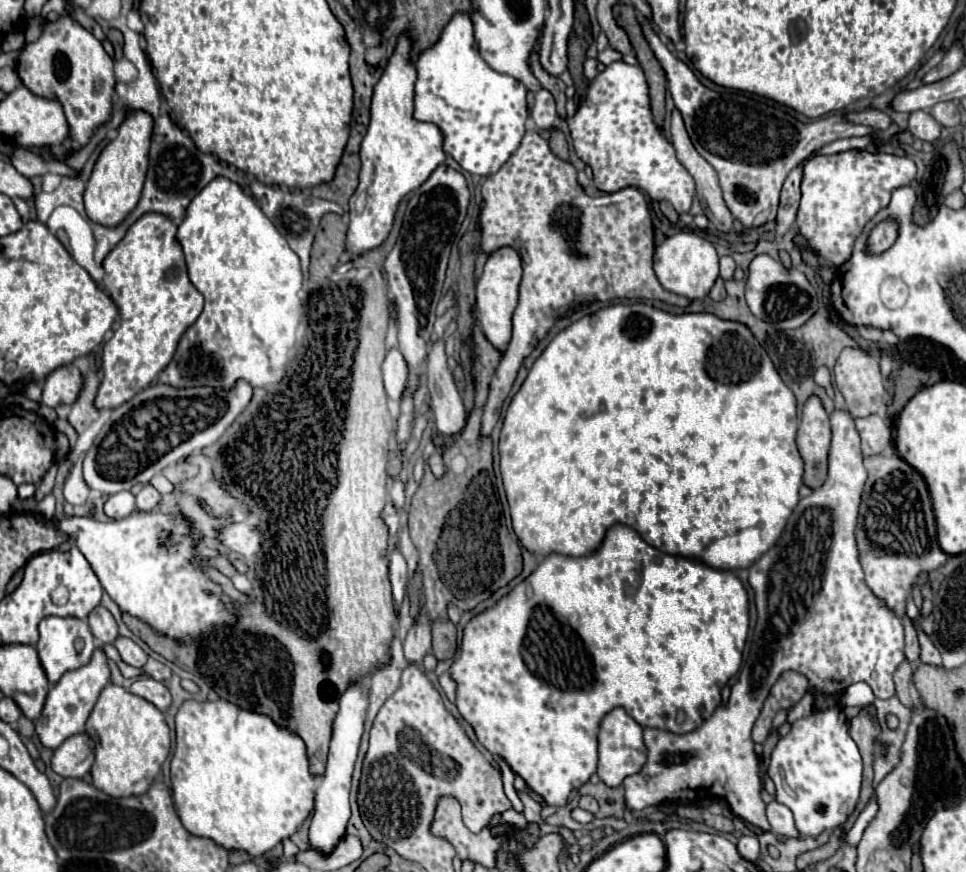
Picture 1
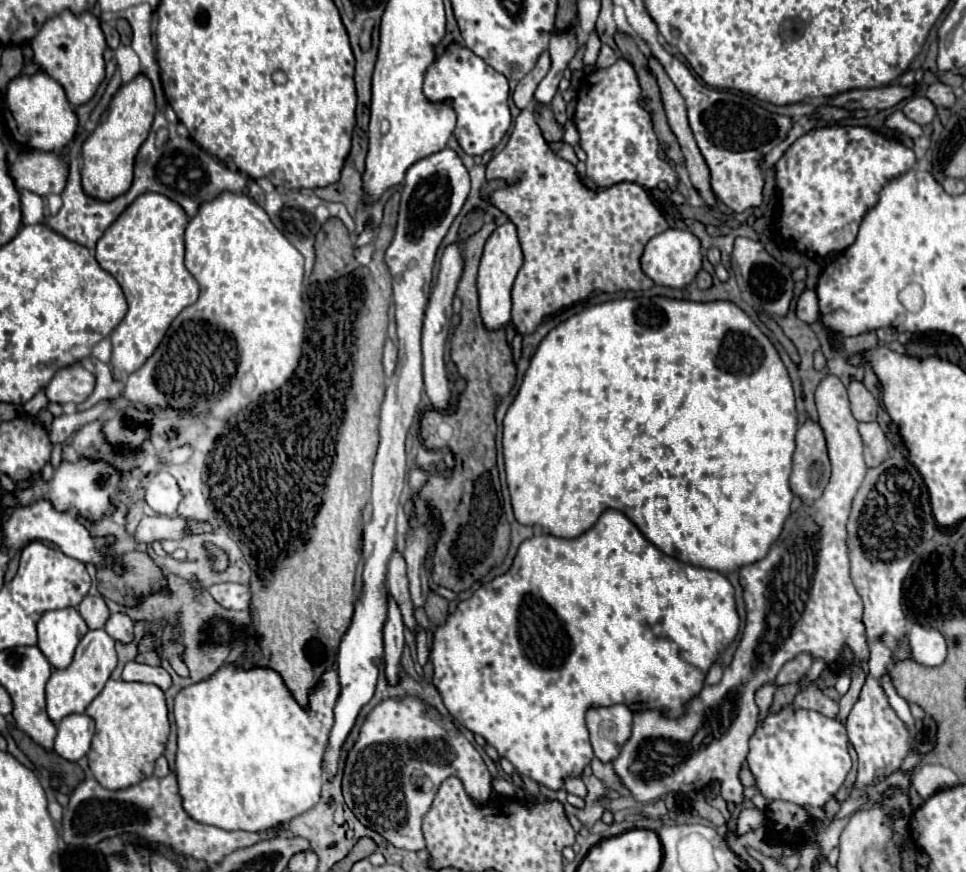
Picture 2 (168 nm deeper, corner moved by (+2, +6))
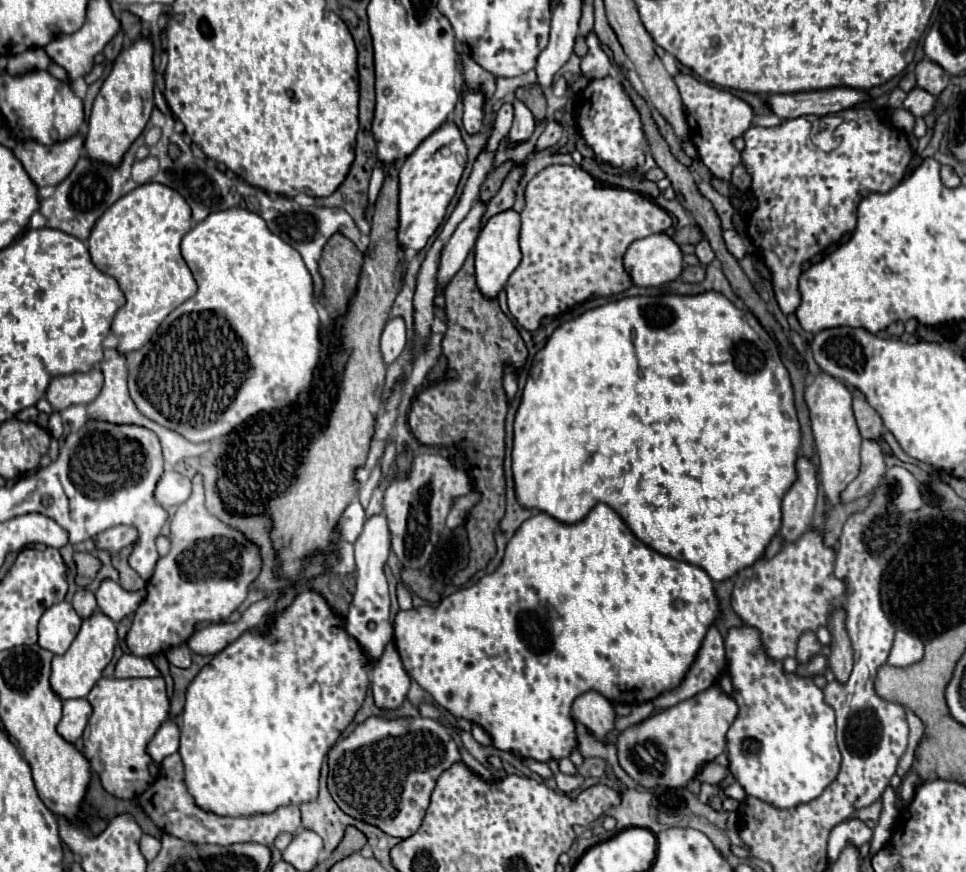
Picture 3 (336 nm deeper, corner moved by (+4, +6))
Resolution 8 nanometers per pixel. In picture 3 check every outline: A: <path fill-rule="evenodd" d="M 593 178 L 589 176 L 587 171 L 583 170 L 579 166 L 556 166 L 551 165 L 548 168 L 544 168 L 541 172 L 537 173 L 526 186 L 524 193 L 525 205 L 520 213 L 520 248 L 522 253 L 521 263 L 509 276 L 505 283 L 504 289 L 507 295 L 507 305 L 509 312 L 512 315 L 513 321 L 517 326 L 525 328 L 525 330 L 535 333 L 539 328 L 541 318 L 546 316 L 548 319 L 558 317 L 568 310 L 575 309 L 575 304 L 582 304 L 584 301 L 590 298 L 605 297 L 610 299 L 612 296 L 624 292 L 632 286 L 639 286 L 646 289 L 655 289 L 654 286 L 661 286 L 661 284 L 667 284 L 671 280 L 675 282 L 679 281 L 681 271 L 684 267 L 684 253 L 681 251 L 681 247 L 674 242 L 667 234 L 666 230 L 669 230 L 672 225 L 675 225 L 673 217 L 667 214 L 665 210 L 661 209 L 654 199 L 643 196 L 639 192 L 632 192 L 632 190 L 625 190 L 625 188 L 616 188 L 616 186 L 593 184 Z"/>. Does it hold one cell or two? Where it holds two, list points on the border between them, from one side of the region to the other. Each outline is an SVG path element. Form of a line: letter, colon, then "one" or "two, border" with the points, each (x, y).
A: two, border (664, 233), (652, 233), (635, 239), (626, 248), (622, 256), (622, 265), (634, 285)

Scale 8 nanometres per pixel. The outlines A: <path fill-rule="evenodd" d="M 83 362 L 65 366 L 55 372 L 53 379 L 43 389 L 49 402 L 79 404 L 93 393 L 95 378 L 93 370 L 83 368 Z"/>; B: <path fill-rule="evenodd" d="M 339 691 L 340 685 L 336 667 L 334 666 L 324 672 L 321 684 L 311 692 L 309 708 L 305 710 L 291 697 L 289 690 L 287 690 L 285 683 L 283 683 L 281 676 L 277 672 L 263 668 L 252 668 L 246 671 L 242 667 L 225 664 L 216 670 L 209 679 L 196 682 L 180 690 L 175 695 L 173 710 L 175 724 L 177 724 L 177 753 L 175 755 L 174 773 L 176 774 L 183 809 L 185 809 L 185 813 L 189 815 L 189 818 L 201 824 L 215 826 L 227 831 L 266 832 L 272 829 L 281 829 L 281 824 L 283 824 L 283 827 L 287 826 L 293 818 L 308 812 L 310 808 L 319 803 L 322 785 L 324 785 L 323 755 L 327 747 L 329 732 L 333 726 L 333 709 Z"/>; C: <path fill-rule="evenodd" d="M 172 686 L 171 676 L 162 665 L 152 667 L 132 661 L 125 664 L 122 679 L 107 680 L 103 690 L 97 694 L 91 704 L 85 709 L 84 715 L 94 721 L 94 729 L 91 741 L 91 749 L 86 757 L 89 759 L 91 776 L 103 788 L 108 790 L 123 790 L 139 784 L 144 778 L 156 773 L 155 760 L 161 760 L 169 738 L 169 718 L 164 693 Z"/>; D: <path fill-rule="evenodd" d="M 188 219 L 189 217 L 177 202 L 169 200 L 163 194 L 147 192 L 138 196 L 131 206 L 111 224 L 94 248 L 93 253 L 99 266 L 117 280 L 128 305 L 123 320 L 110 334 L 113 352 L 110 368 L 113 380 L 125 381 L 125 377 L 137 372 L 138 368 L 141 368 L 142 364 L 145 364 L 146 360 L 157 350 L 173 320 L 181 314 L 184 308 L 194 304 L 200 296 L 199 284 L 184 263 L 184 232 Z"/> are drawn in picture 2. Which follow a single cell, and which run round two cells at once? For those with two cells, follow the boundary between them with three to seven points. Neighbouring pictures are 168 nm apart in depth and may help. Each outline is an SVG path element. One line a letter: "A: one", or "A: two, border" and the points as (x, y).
A: one
B: one
C: two, border (122, 679), (154, 683), (163, 693)
D: one

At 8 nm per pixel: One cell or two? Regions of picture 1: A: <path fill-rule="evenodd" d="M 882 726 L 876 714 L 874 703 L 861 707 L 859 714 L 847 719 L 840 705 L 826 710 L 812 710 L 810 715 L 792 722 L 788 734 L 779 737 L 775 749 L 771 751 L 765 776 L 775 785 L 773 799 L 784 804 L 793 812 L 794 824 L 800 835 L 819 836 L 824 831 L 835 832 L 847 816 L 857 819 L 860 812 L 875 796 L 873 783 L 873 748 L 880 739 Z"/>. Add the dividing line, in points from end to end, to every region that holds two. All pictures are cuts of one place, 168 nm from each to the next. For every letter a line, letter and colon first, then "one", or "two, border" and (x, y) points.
A: two, border (848, 719), (848, 733), (854, 741), (862, 763), (860, 790), (852, 815)

